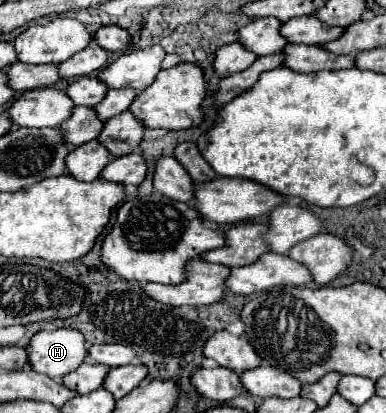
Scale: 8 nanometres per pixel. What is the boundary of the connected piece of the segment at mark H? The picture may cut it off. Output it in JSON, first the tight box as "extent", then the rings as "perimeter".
{"extent":[27,328,87,380],"perimeter":[[[71,328],[39,330],[29,342],[27,356],[31,370],[57,380],[83,364],[87,346],[83,334]]]}

